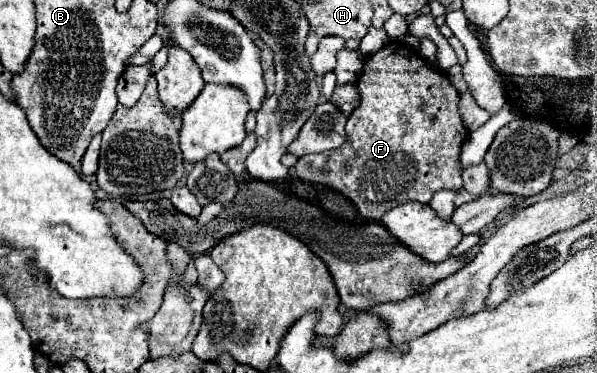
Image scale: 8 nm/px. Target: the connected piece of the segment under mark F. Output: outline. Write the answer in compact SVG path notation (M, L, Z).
M388 42L382 50L378 50L376 54L372 54L372 56L368 56L368 58L364 60L364 72L362 72L362 76L360 76L360 80L358 80L356 86L358 86L362 98L360 98L358 108L350 114L350 118L348 118L348 122L346 122L346 142L344 142L344 146L340 146L340 150L332 150L332 152L328 152L328 154L318 154L318 156L316 156L316 154L308 154L308 156L300 158L298 164L294 166L298 178L302 178L302 180L306 180L306 182L314 182L314 184L328 186L328 188L332 188L332 190L338 190L340 194L344 194L346 198L350 198L350 200L356 204L358 212L360 212L366 220L374 220L374 222L380 222L380 218L382 218L388 210L392 210L392 208L396 208L396 206L400 206L400 204L408 204L408 202L422 202L422 204L428 204L430 198L432 198L432 194L434 194L436 190L442 190L442 188L450 188L450 190L456 190L456 192L462 190L460 148L462 148L462 142L464 142L466 136L468 136L468 130L464 128L462 118L460 118L458 108L456 108L456 106L458 106L458 92L456 92L456 88L450 84L450 80L448 80L448 76L446 76L444 72L440 72L440 70L432 68L428 62L420 60L420 54L418 54L412 46L408 46L408 44L404 44L404 42Z

